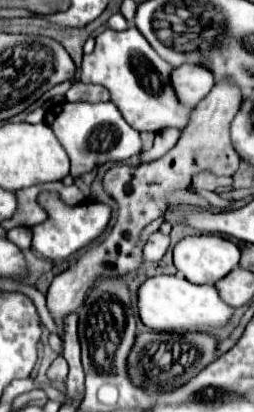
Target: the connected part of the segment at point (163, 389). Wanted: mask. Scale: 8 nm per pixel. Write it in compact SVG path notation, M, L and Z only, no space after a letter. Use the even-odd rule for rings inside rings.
M137 333L127 357L127 375L133 385L145 389L145 393L169 393L185 385L213 359L217 359L217 345L219 341L209 333Z

